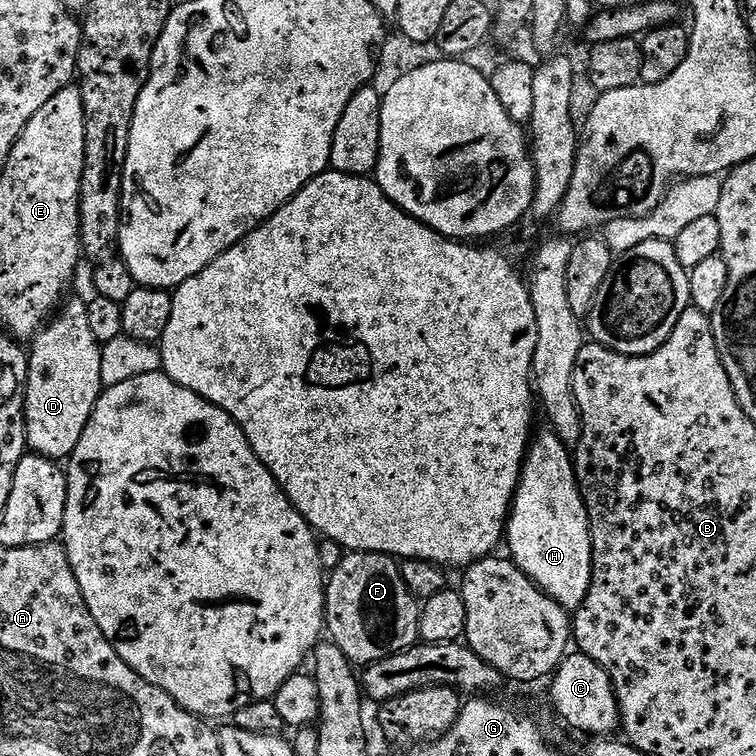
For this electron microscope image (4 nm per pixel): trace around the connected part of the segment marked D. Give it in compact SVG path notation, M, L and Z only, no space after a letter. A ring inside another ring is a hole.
M82 299L70 300L64 309L61 307L51 317L52 325L48 329L45 327L35 333L31 341L33 344L30 345L24 408L28 432L27 447L33 453L47 457L53 462L64 462L71 457L90 422L92 411L96 409L96 401L99 400L102 391L102 346L90 331L88 304Z

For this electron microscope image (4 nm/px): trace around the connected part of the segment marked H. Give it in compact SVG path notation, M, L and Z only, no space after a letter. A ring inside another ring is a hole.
M547 430L540 437L537 435L531 441L528 449L528 455L524 457L524 466L520 470L520 484L516 487L516 494L512 501L510 515L506 525L506 544L508 540L508 548L511 559L516 567L522 569L528 575L528 579L536 585L540 591L544 592L551 600L557 600L563 608L576 610L583 605L584 599L588 597L588 591L592 585L592 527L588 521L588 508L584 505L584 494L580 491L580 483L576 481L576 466L574 463L573 453L570 451L569 445L565 444L555 431Z

